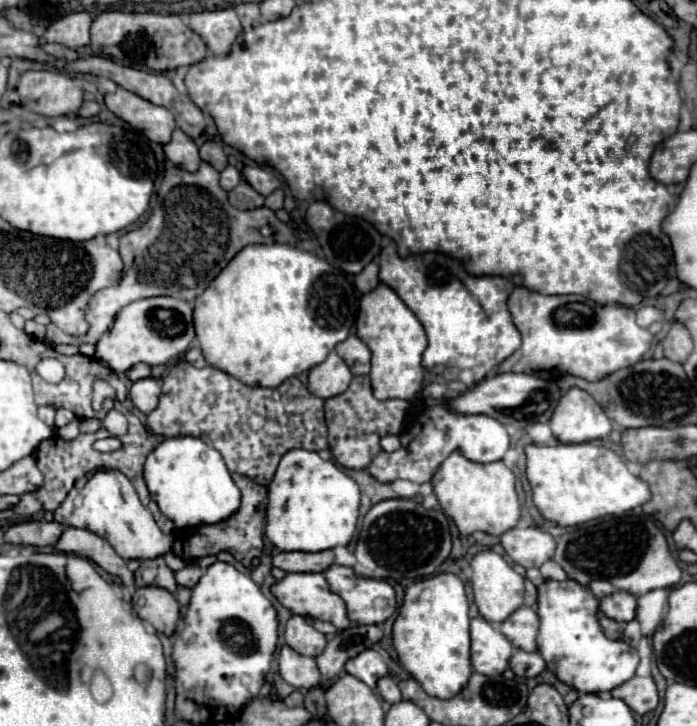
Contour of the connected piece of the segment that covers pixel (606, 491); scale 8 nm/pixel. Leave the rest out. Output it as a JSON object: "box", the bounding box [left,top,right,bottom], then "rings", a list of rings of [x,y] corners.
{"box":[527,444,651,526],"rings":[[[529,444],[527,454],[527,480],[531,484],[533,502],[545,520],[557,526],[577,526],[601,516],[617,516],[651,500],[649,486],[629,472],[623,458],[611,448],[585,444]]]}

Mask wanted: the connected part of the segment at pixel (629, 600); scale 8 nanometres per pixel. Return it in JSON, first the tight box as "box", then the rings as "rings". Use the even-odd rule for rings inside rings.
{"box":[599,592,637,622],"rings":[[[613,592],[599,600],[599,612],[607,618],[613,618],[615,622],[629,622],[635,618],[637,610],[637,598],[629,592]]]}

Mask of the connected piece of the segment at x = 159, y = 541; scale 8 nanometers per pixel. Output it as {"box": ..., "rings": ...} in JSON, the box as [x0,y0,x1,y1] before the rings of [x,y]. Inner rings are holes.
{"box":[55,470,173,560],"rings":[[[99,470],[81,488],[73,488],[63,506],[55,512],[55,520],[63,526],[87,528],[95,532],[105,538],[125,560],[157,558],[163,556],[173,544],[173,536],[161,532],[153,514],[141,504],[133,484],[119,470]]]}

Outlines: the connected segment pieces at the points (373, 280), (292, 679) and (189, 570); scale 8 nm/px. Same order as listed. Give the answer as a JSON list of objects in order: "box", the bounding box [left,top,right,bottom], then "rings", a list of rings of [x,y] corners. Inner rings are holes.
[{"box":[355,262,379,292],"rings":[[[371,262],[369,266],[365,266],[365,270],[361,274],[355,276],[355,286],[359,292],[369,292],[379,284],[379,266],[375,262]]]},{"box":[279,646,319,688],"rings":[[[283,646],[279,650],[279,674],[287,684],[295,688],[311,688],[319,684],[319,670],[315,666],[315,660],[297,654],[289,646]]]},{"box":[175,566,203,588],"rings":[[[185,566],[183,570],[175,572],[177,582],[179,582],[181,586],[187,586],[187,588],[193,588],[193,586],[199,582],[201,576],[203,576],[203,568],[201,568],[201,566]]]}]

